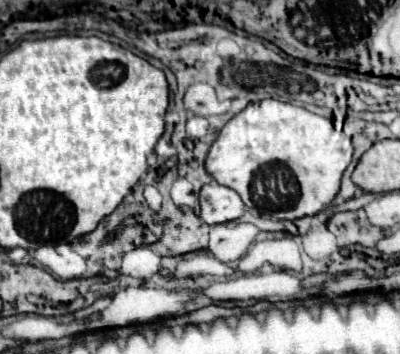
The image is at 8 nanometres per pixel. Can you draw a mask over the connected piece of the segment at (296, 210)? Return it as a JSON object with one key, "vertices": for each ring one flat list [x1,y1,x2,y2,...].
{"vertices":[[270,98,258,104,248,104,240,114,226,122,206,156,206,170,218,184,238,192,246,208,258,210,260,216,270,220,298,220,318,214,334,200,340,190,340,178,350,160,352,142,334,128,332,120]]}

